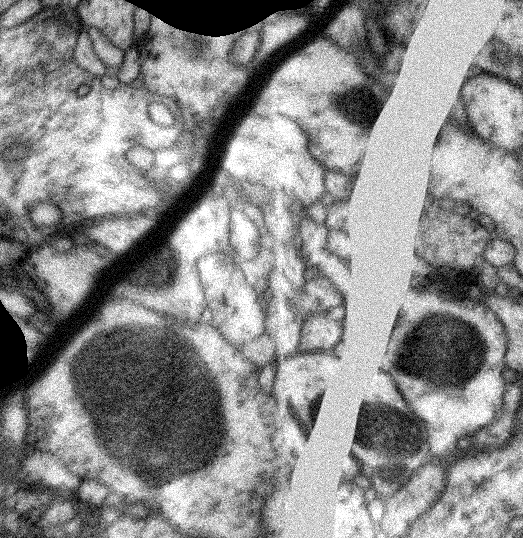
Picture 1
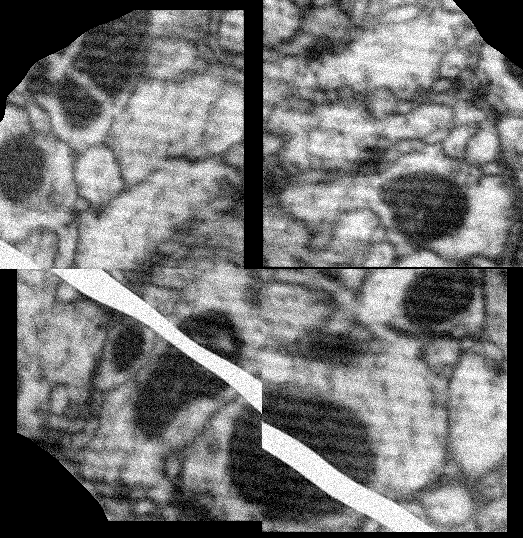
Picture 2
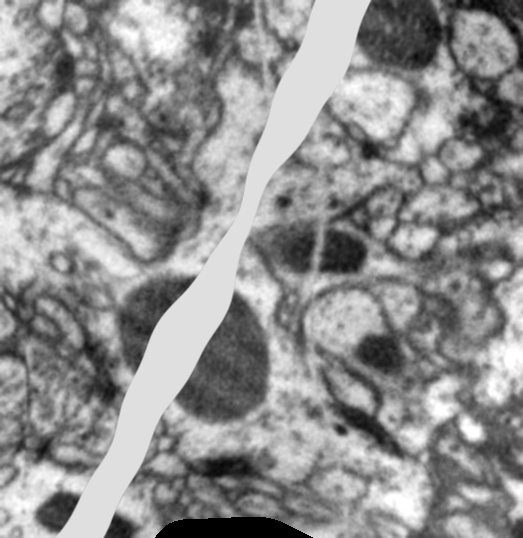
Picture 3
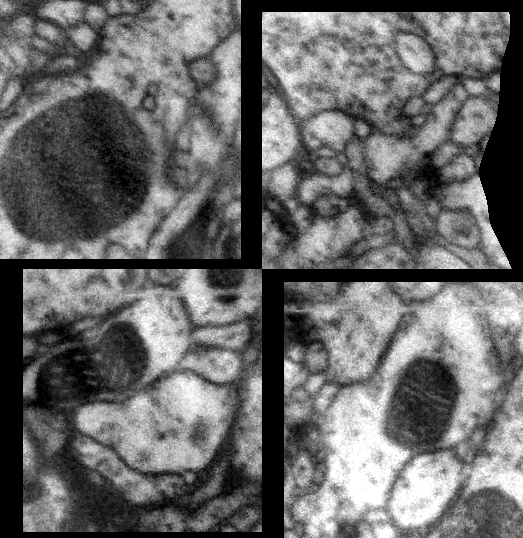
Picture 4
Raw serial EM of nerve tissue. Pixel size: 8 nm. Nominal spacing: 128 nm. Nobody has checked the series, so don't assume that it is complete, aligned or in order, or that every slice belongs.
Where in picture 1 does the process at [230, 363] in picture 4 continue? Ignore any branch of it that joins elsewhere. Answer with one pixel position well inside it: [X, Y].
[319, 334]

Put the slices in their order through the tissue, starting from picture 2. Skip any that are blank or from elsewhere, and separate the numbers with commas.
2, 1, 4, 3

